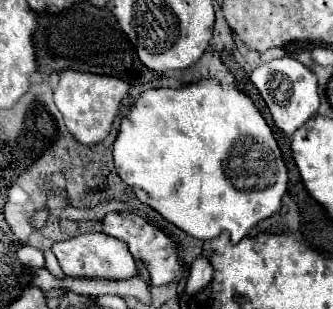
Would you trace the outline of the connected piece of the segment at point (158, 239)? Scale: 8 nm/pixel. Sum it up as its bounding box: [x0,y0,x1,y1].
[103,213,183,285]

